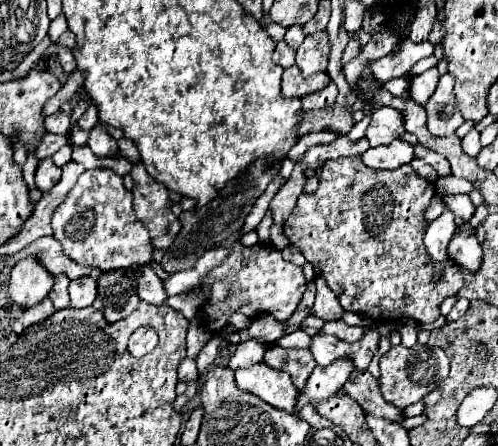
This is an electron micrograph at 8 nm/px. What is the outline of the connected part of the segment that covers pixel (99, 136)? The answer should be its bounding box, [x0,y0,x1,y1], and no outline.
[88,122,118,156]

